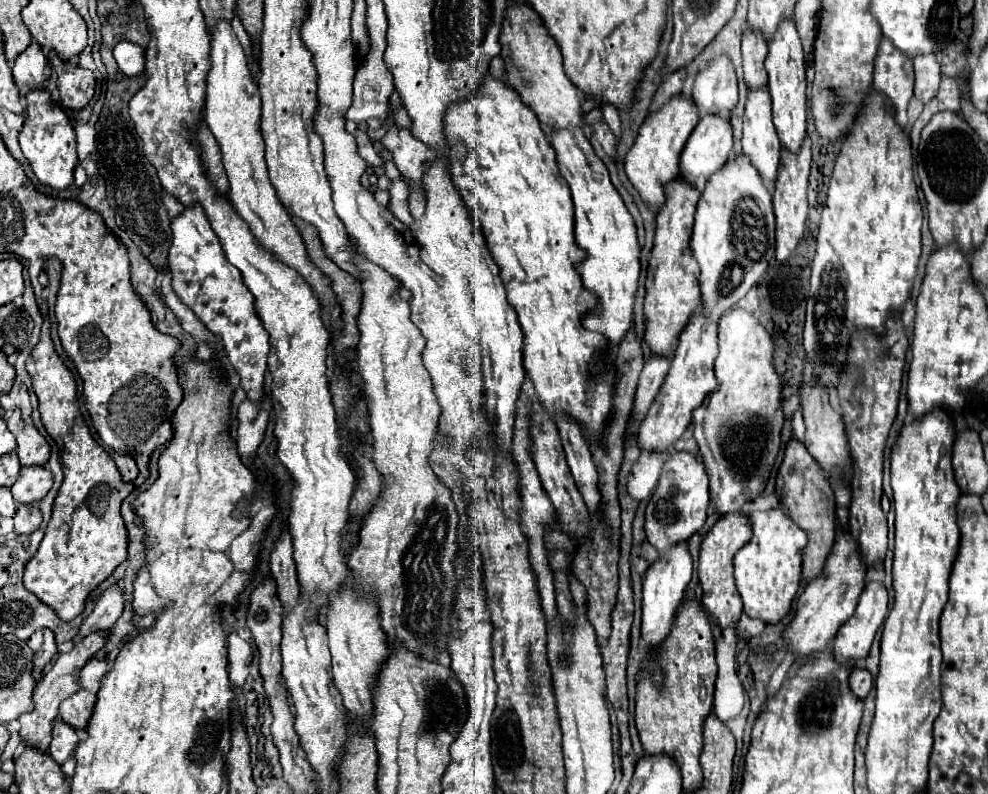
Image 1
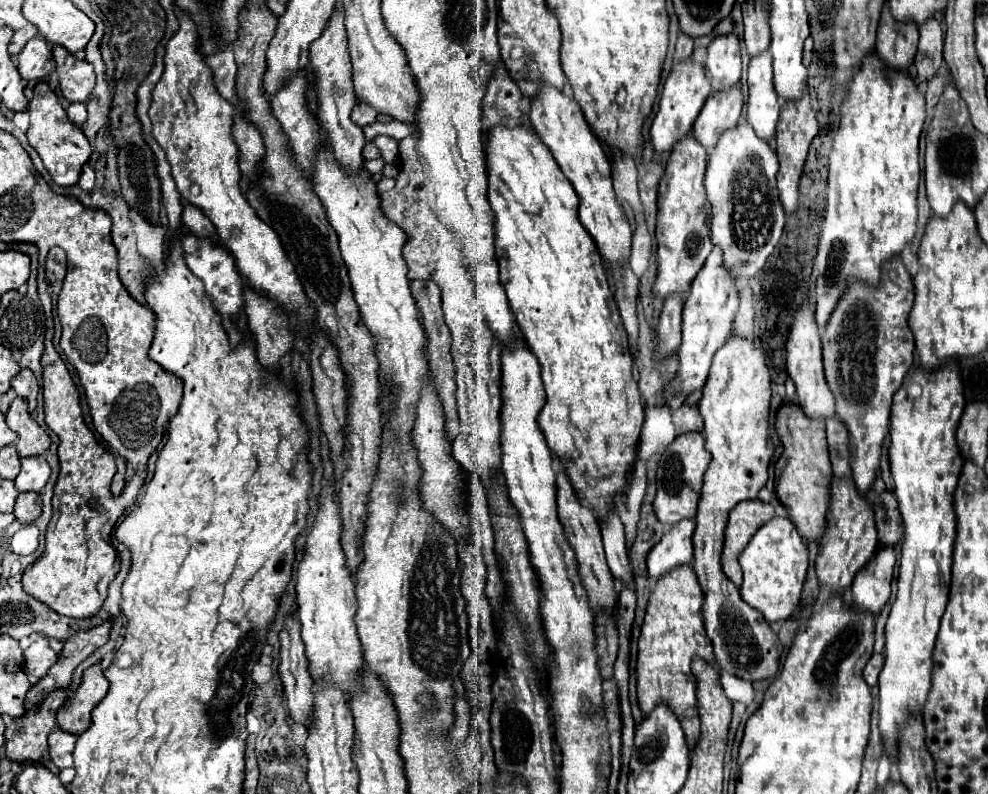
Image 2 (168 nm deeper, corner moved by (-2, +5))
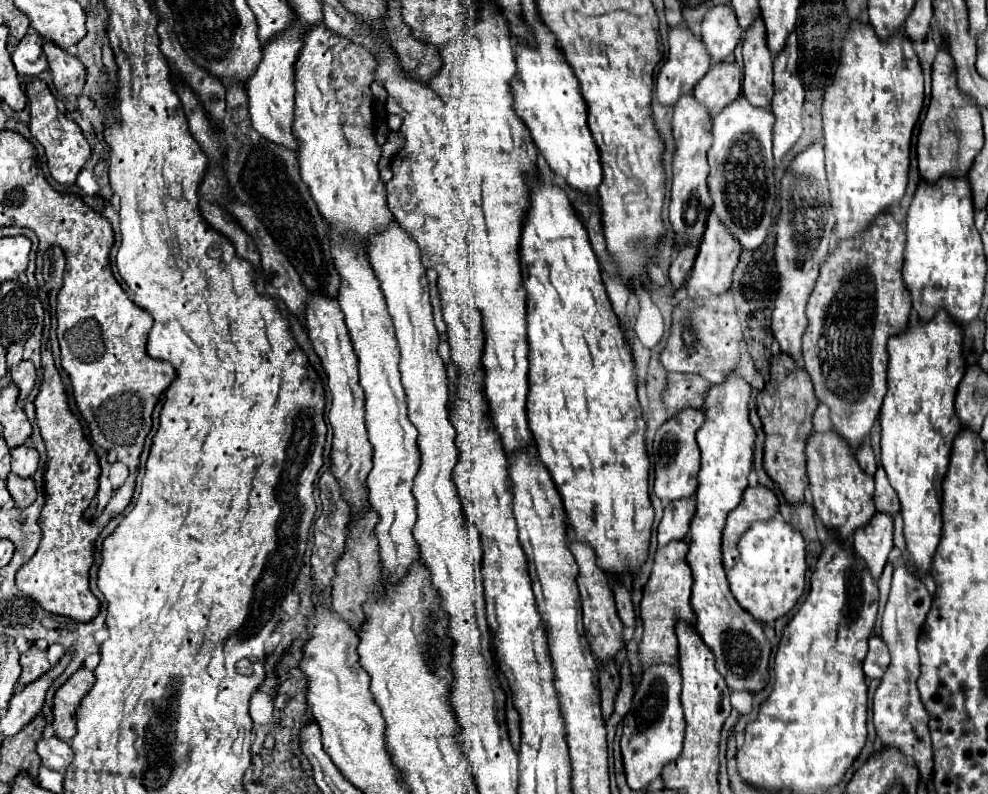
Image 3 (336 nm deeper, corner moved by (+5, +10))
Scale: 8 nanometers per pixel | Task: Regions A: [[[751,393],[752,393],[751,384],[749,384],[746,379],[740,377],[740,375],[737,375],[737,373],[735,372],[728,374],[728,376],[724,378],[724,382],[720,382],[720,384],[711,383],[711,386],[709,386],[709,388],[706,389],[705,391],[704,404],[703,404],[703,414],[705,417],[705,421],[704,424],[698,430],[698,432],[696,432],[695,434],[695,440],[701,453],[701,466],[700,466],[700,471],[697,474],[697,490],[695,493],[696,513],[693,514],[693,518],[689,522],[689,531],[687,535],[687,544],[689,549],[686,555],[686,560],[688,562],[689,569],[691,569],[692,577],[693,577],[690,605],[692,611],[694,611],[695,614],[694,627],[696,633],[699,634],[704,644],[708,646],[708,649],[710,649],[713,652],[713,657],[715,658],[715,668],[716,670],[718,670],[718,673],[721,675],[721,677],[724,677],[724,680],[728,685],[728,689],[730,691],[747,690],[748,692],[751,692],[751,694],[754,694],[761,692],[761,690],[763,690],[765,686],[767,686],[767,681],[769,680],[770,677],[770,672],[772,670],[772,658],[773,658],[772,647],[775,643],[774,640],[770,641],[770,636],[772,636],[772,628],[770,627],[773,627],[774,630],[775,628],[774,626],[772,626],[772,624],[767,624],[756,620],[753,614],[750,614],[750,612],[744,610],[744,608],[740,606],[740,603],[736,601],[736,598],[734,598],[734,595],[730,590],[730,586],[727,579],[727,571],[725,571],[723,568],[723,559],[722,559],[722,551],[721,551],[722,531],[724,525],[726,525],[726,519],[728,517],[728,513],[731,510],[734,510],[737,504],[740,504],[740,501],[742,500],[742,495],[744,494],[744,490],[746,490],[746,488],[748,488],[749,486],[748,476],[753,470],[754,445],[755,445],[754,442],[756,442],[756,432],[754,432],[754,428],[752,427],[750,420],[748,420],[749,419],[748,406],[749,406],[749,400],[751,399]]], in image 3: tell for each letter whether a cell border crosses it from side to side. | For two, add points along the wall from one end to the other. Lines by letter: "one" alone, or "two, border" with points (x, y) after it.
A: one

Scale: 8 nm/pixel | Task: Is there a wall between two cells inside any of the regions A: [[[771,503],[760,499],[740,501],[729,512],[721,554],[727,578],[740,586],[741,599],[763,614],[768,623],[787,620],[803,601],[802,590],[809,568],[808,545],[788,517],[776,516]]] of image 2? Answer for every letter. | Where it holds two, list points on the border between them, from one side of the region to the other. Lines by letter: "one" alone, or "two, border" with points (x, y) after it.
A: two, border (775, 516), (767, 520), (755, 532), (738, 555), (737, 562), (741, 569), (740, 586)

